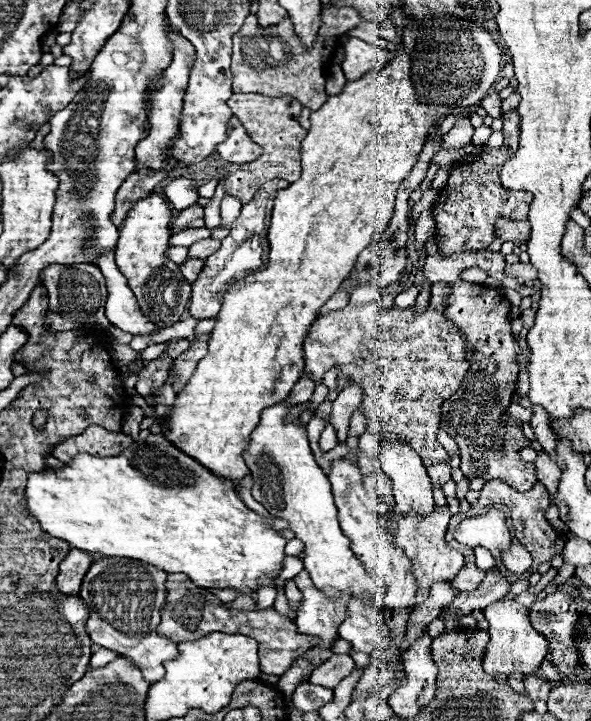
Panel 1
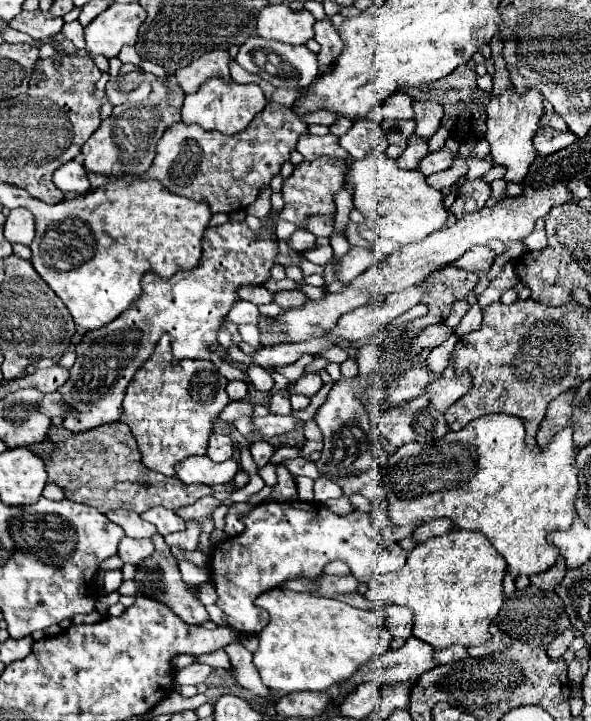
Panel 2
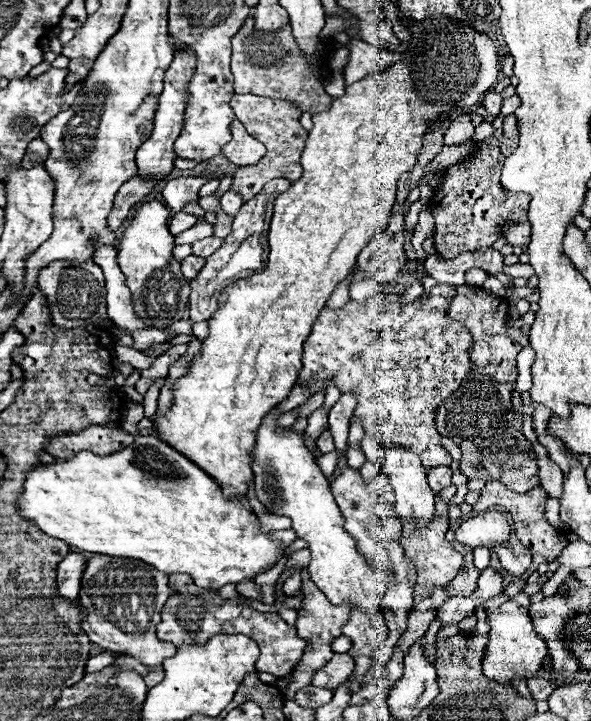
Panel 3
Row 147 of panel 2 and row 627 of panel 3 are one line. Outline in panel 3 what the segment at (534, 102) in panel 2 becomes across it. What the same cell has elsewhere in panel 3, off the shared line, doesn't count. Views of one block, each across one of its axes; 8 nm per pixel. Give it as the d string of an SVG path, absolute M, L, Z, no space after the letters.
M510 600L500 604L498 608L486 608L486 618L490 622L490 634L488 634L490 642L484 652L482 668L490 680L496 680L500 684L510 684L514 676L528 680L538 670L542 670L542 662L548 654L546 640L536 634L528 610L524 606Z

